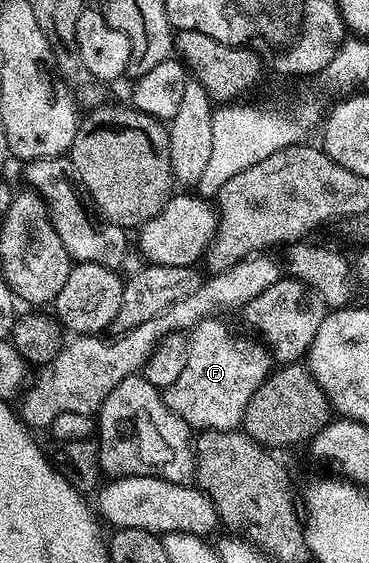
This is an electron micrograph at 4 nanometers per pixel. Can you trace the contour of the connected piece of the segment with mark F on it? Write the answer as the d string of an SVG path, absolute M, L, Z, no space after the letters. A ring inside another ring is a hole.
M223 318L202 321L190 333L186 369L174 385L163 388L166 405L189 429L234 431L243 424L246 405L254 389L262 385L274 367L274 359L263 342L235 339Z

